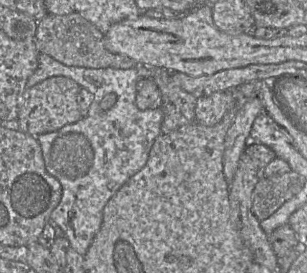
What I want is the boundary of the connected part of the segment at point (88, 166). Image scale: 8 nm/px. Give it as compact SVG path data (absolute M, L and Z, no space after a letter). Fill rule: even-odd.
M41 53L38 56L38 67L27 80L26 88L33 87L54 76L68 77L93 95L92 103L85 117L75 123L67 124L57 131L41 134L37 137L45 169L60 182L62 187L61 200L51 212L50 222L57 224L69 240L70 247L84 256L101 227L105 205L147 163L151 147L155 139L161 134L164 115L160 108L140 110L136 106L136 85L140 77L135 67L130 69L93 69L67 66ZM106 95L115 95L116 102L110 109L102 110L100 102Z

